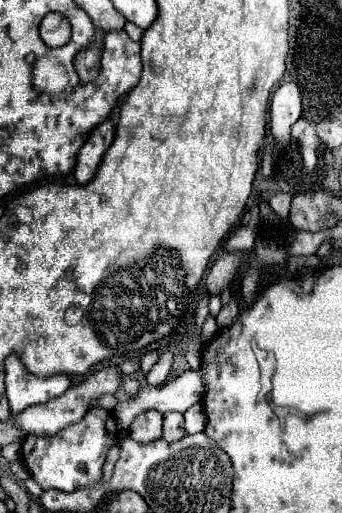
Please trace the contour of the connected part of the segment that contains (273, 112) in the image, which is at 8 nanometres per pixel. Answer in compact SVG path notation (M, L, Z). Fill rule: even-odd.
M295 82L281 84L269 102L269 132L279 144L287 144L291 126L301 118L301 94Z

